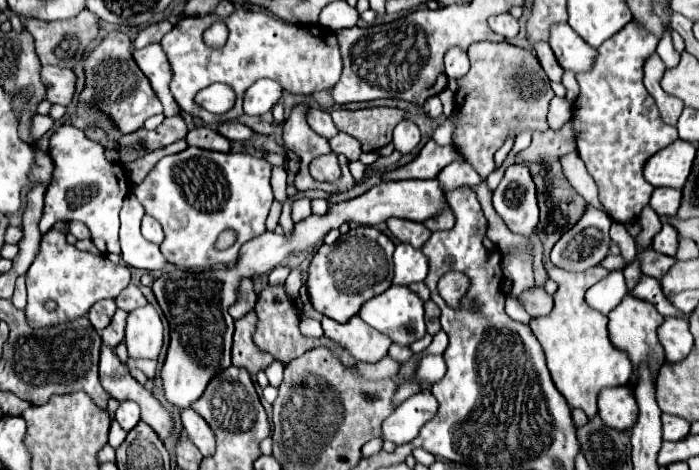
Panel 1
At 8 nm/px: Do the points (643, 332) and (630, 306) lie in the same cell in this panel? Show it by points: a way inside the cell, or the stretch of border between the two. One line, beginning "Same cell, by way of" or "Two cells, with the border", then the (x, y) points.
Same cell, by way of (634, 317)

